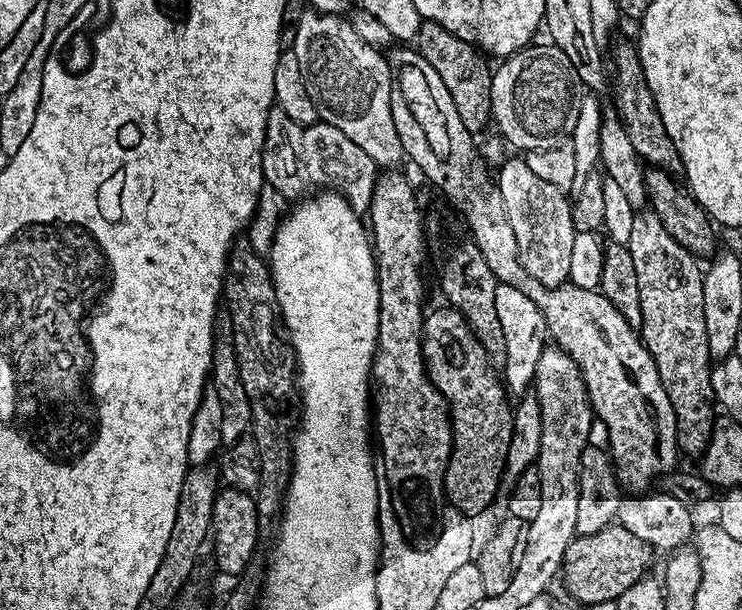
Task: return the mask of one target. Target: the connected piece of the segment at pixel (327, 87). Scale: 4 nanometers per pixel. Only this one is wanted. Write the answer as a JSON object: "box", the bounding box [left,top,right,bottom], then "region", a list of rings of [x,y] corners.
{"box":[290,10,405,166],"region":[[[307,10],[296,24],[296,37],[290,49],[297,55],[305,90],[317,108],[319,119],[338,126],[350,142],[355,142],[378,166],[396,166],[405,159],[404,147],[394,130],[394,114],[390,114],[390,90],[394,73],[385,53],[368,45],[354,34],[343,15],[328,15]]]}

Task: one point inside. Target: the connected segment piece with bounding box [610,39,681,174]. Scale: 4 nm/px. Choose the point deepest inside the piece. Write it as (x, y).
(635, 106)

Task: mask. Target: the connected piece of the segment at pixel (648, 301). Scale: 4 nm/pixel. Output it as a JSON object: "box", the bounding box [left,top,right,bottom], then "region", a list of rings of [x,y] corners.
{"box":[628,210,717,458],"region":[[[651,210],[637,211],[628,243],[634,271],[638,274],[638,294],[642,298],[640,339],[650,350],[676,415],[676,447],[693,458],[704,455],[712,433],[717,427],[717,405],[712,394],[714,361],[706,338],[706,314],[702,286],[705,269],[670,234]]]}

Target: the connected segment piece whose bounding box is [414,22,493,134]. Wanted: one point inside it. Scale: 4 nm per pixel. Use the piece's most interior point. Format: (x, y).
(464, 72)

